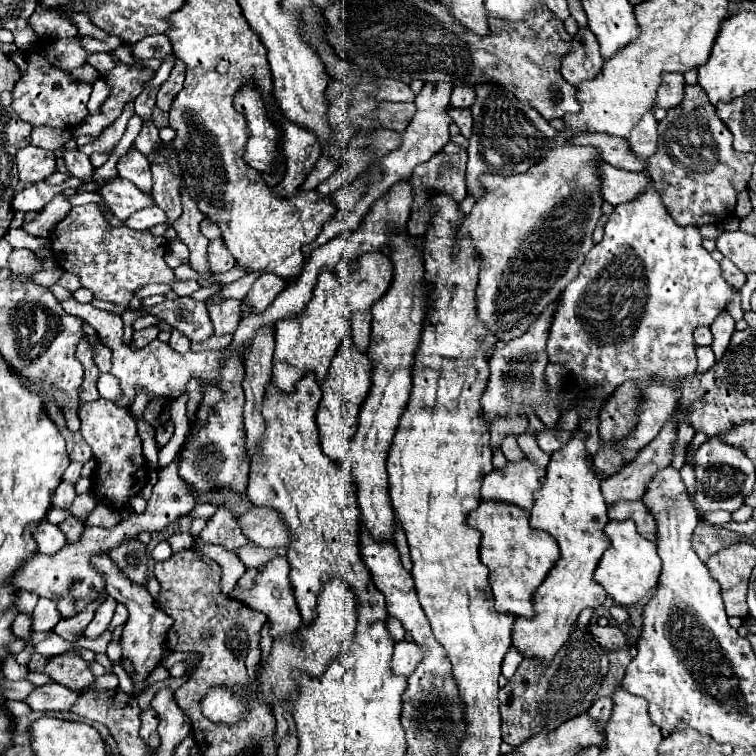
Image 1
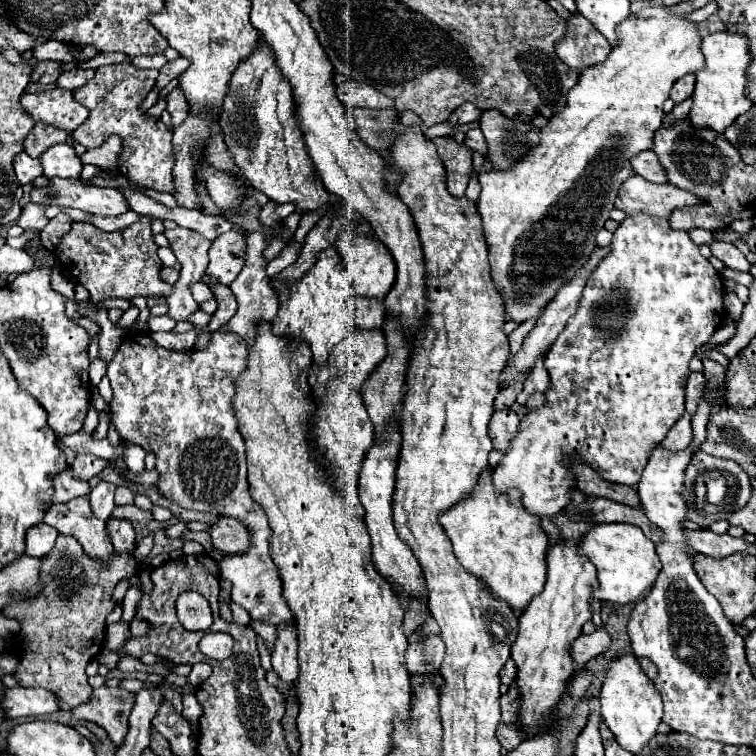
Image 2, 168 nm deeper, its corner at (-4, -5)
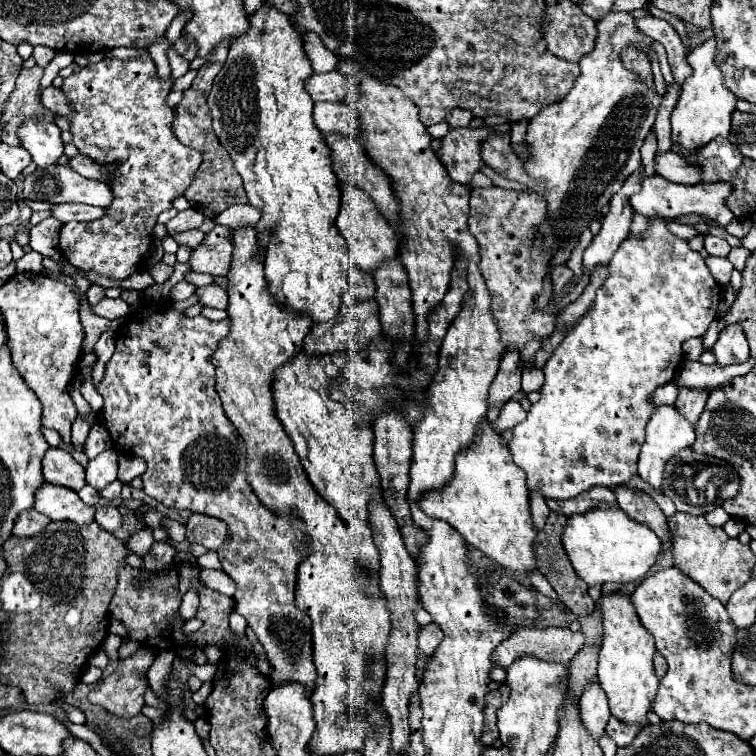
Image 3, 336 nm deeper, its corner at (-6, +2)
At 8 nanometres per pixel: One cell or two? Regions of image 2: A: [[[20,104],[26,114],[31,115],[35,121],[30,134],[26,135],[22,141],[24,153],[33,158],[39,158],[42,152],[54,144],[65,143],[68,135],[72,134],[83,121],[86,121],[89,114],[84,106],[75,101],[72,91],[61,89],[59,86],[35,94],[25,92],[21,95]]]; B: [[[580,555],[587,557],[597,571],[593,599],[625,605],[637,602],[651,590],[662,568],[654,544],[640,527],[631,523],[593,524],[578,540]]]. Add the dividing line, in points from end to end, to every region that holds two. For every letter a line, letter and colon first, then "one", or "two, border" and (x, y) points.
A: two, border (35, 122), (46, 122), (69, 133)
B: one

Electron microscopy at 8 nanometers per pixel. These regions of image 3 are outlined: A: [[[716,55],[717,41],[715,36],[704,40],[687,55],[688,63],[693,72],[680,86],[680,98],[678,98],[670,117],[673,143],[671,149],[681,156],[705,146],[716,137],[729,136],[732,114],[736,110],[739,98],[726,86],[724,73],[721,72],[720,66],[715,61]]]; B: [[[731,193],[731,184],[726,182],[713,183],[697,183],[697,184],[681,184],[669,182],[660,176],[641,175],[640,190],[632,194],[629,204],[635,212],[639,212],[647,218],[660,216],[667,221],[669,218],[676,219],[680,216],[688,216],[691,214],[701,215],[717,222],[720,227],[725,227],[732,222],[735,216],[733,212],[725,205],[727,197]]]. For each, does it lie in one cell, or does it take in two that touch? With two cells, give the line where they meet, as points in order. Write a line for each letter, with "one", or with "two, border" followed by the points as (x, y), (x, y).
A: one
B: one

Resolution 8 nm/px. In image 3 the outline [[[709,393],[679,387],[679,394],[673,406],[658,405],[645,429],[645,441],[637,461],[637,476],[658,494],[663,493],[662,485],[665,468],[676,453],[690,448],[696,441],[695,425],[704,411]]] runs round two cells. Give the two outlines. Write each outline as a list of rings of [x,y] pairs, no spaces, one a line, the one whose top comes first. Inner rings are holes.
[[[679,387],[679,394],[673,406],[680,412],[688,423],[695,427],[696,423],[704,411],[709,393],[698,390],[689,390],[689,388]]]
[[[658,405],[645,429],[645,441],[637,461],[637,476],[658,494],[662,494],[666,464],[676,453],[690,448],[695,441],[695,427],[680,415],[675,406]]]

